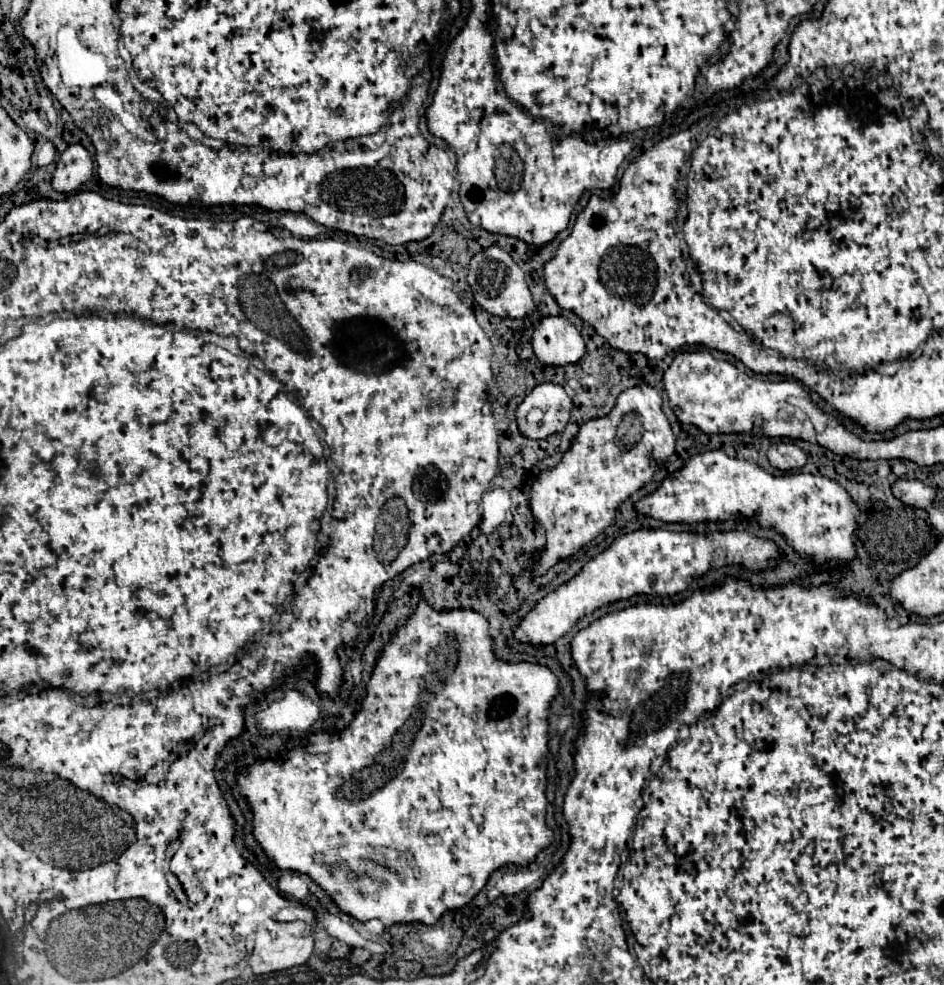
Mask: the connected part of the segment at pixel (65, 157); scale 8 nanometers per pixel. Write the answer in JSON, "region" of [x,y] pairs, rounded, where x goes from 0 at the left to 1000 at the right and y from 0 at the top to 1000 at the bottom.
{"region":[[[73,147],[58,170],[56,192],[65,196],[82,194],[99,178],[99,163],[88,147]]]}

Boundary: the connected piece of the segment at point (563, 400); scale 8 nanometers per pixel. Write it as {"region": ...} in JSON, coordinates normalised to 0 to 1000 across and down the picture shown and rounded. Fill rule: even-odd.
{"region":[[[573,389],[548,413],[550,438],[558,446],[579,446],[601,434],[605,415],[607,409],[594,391]]]}

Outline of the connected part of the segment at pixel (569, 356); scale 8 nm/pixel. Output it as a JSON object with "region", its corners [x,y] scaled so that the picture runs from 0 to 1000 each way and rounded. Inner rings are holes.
{"region":[[[577,322],[565,338],[565,354],[577,371],[603,371],[618,362],[620,348],[601,324]]]}

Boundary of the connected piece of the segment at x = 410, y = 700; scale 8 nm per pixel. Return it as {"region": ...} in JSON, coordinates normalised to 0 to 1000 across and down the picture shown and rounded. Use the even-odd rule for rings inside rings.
{"region":[[[450,610],[442,614],[440,624],[431,628],[416,649],[410,653],[404,663],[397,681],[393,685],[389,708],[385,710],[382,722],[376,726],[372,736],[363,746],[327,746],[323,756],[306,754],[306,766],[298,773],[272,773],[264,779],[262,785],[251,787],[255,805],[262,809],[268,821],[268,846],[285,872],[296,882],[308,882],[327,888],[336,898],[340,898],[359,919],[359,923],[380,935],[401,933],[408,941],[416,937],[450,937],[459,939],[471,925],[486,923],[495,919],[516,896],[518,888],[537,878],[558,878],[567,868],[586,854],[586,844],[577,838],[577,779],[575,779],[575,760],[579,760],[579,726],[582,714],[592,704],[590,687],[575,675],[563,673],[531,673],[522,667],[522,653],[516,645],[516,630],[503,620],[459,620]],[[353,868],[378,868],[374,874],[355,872]],[[488,886],[495,886],[501,892],[501,901],[493,909],[482,907],[482,896]]]}

